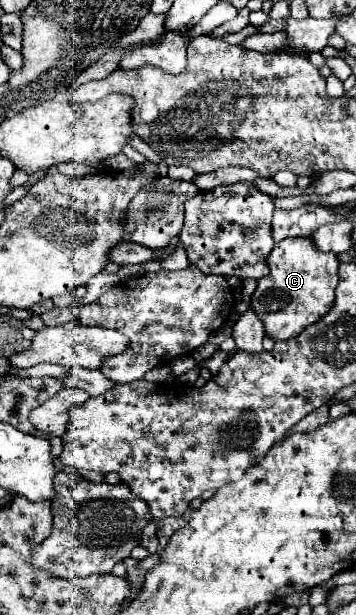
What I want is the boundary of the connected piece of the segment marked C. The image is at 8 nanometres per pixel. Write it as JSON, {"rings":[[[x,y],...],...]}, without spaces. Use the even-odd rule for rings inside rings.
{"rings":[[[294,237],[286,239],[274,245],[270,257],[268,257],[268,277],[260,279],[254,293],[252,293],[252,309],[264,323],[264,331],[274,341],[288,341],[296,335],[300,335],[306,327],[318,323],[322,315],[328,313],[330,305],[334,303],[334,289],[338,285],[338,257],[334,253],[318,253],[314,249],[314,243],[308,241],[308,237]]]}

